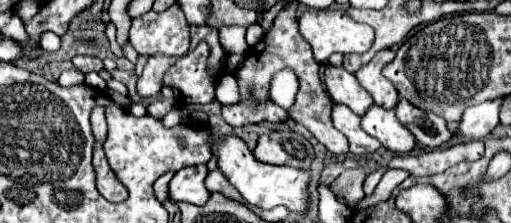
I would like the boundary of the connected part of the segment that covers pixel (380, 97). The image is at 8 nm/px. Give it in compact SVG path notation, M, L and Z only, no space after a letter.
M392 49L380 51L366 67L362 67L362 71L356 73L360 85L374 97L374 103L384 109L394 109L398 103L396 87L382 77L382 67L386 67L392 59L394 59Z

